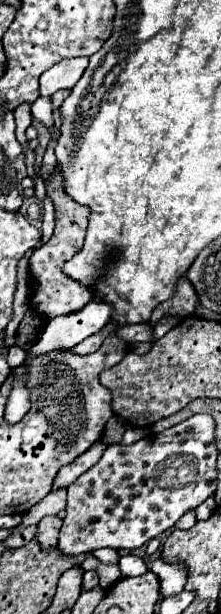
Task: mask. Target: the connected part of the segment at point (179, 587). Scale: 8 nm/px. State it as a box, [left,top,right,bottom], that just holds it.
[150,554,188,598]

